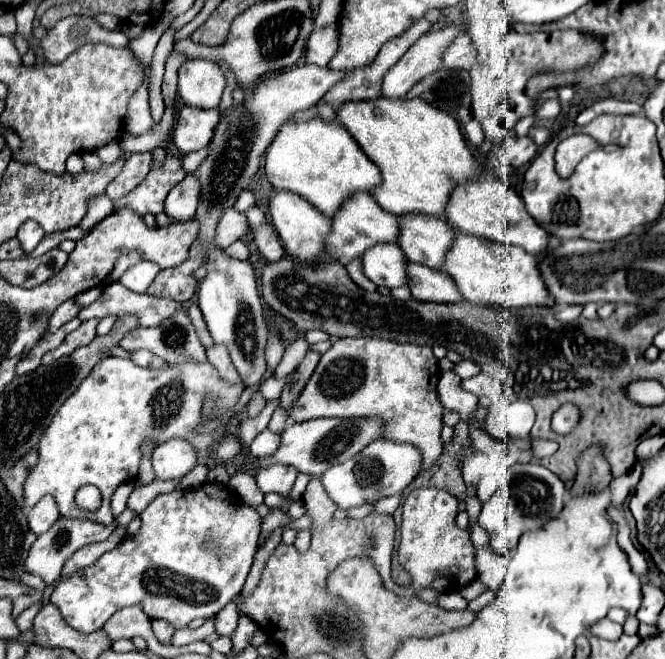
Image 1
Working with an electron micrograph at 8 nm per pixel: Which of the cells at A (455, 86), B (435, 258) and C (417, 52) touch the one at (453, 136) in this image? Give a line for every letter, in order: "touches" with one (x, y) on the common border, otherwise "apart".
A: touches (431, 104)
B: touches (419, 212)
C: touches (392, 98)

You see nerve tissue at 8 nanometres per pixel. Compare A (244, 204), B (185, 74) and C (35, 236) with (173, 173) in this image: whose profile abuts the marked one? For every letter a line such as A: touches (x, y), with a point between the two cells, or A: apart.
A: apart
B: apart
C: apart

